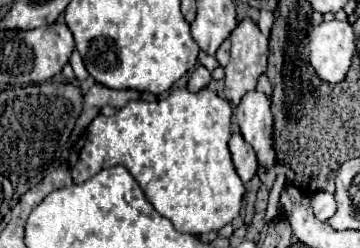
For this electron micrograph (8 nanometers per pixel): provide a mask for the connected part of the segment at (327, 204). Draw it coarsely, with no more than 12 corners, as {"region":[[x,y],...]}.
{"region":[[326,191],[312,197],[316,219],[328,221],[336,213],[336,199]]}

